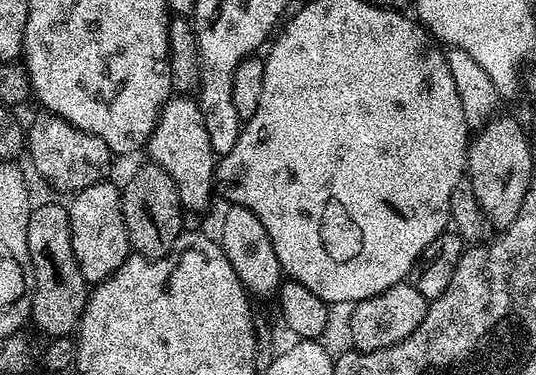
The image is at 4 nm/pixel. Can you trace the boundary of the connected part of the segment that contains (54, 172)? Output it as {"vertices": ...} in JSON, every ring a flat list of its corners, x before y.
{"vertices":[[46,111,38,112,25,131,25,149,36,173,57,191,76,193,106,178,113,160,107,143]]}

